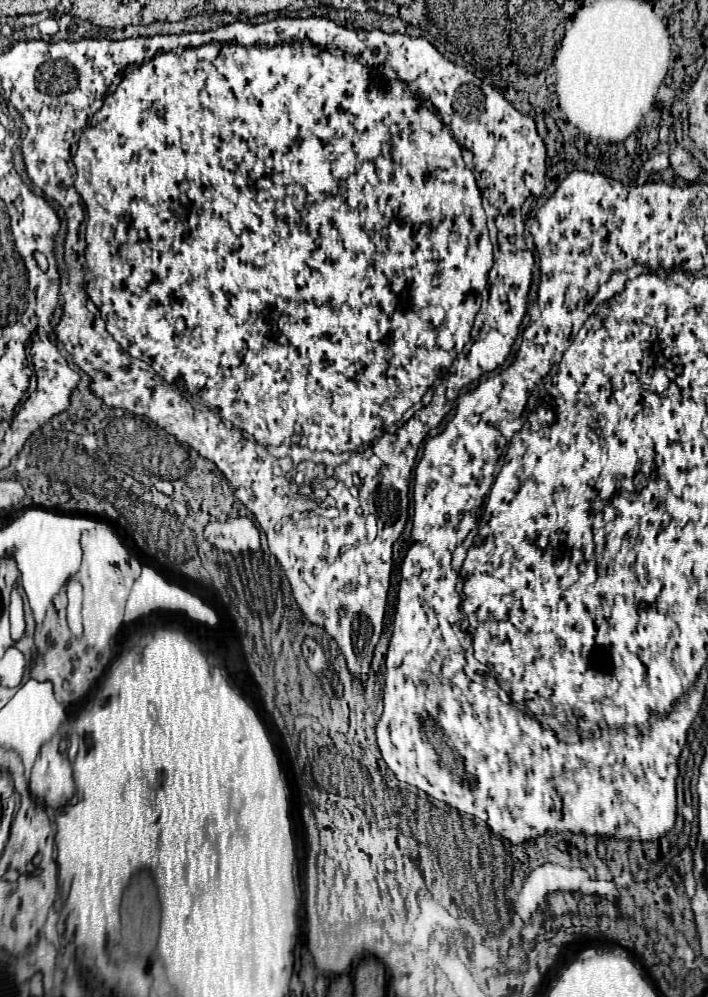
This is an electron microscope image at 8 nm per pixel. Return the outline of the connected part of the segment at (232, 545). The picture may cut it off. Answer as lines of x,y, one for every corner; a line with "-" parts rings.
237,517
225,523
207,523
205,539
221,551
259,551
259,531
249,517

